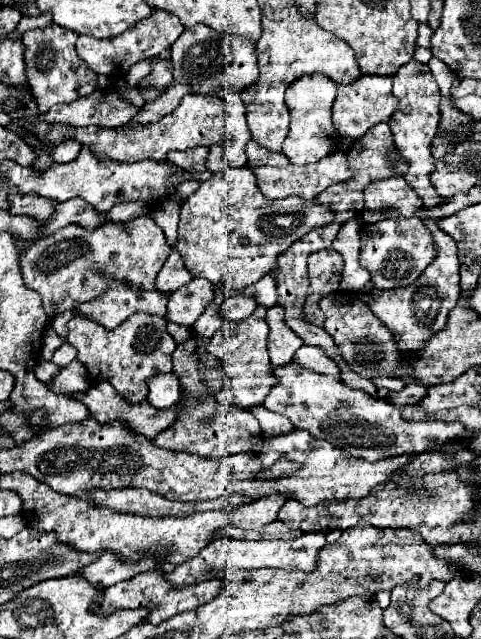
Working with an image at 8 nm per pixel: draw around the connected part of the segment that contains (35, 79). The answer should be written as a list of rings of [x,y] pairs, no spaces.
[[[48,23],[48,27],[44,29],[26,31],[20,39],[26,47],[26,53],[24,53],[26,79],[32,89],[32,95],[36,97],[40,113],[46,113],[52,105],[70,103],[78,97],[90,95],[96,89],[96,73],[88,71],[86,63],[76,55],[76,49],[74,49],[78,33],[64,29],[60,25]]]

